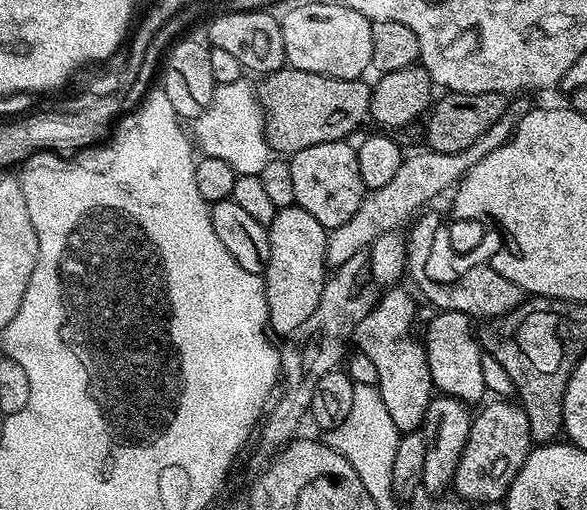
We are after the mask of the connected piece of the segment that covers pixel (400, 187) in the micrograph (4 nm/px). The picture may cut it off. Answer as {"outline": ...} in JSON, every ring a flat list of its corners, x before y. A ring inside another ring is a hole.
{"outline":[[513,98,508,108,504,110,504,116,490,129,486,129,486,133,482,133,482,137,478,137,478,141,474,141,470,149,462,153,438,153,431,149,423,149,424,151,418,152,417,155,409,154,405,158,402,169,398,169,398,174,387,185,382,185,382,189,374,189,365,194,362,205,358,205,358,213,354,213,354,217,350,217,346,225,334,227,328,231,329,268,341,267,343,263,350,261,350,257,361,254,368,244,378,237,391,231,400,231,403,223,410,222,412,214,414,214,414,219,417,213,423,212,427,208,424,206,431,199,438,198,443,191,451,192,470,168,478,165,478,161,494,153,494,149,498,149,507,139,512,138,520,120,530,110,530,104,524,99,527,98]]}

